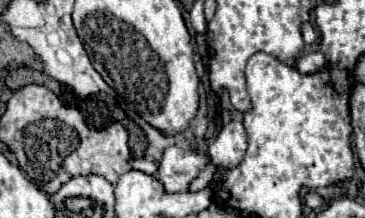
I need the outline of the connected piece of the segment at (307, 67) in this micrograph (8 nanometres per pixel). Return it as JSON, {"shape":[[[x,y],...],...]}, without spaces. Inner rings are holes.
{"shape":[[[317,51],[304,54],[299,57],[296,61],[296,69],[301,73],[315,73],[326,63],[326,58],[324,55]]]}

